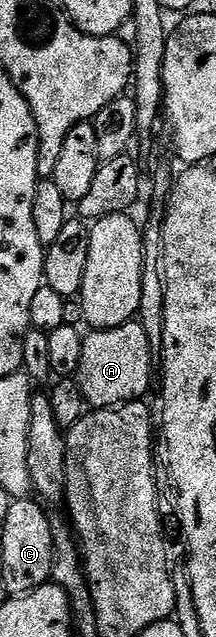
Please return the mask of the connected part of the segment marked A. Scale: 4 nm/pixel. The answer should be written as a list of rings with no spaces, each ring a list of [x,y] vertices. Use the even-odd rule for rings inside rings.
[[[131,320],[116,328],[91,329],[89,333],[82,340],[84,352],[80,352],[80,368],[76,375],[87,403],[94,408],[113,408],[145,399],[150,381],[156,378],[156,350],[150,347],[149,332],[138,320]]]

